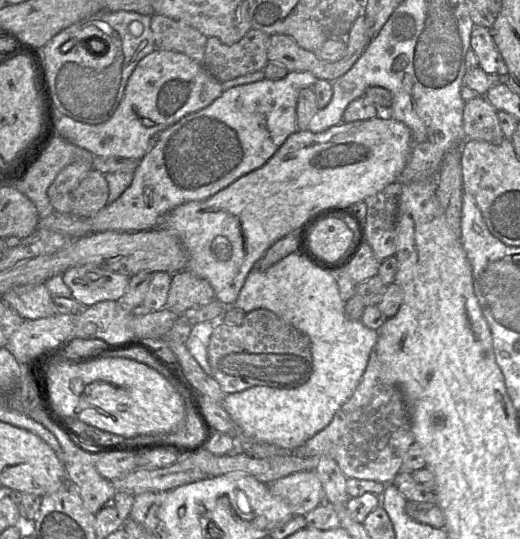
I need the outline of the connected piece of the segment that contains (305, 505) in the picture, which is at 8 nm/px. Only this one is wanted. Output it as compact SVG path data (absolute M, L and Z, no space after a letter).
M303 470L268 484L270 491L282 498L293 515L305 515L325 502L323 486L316 470Z

